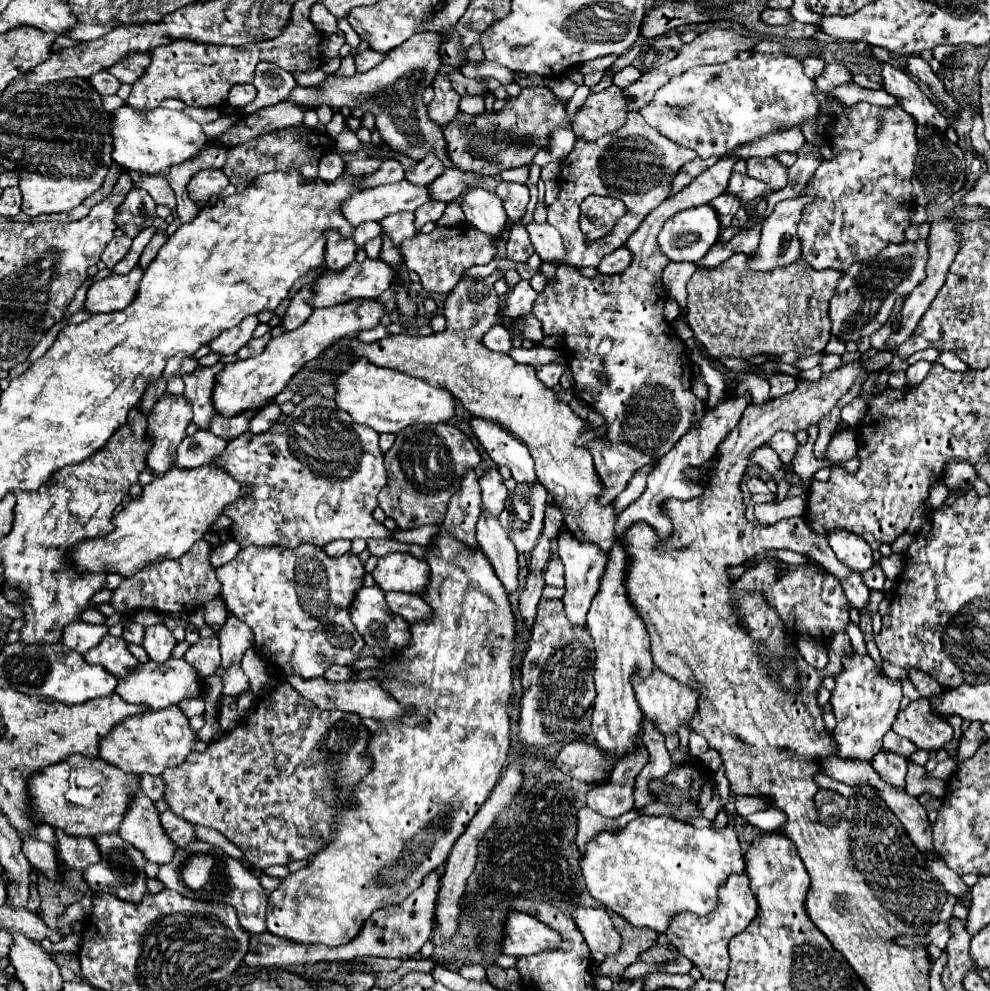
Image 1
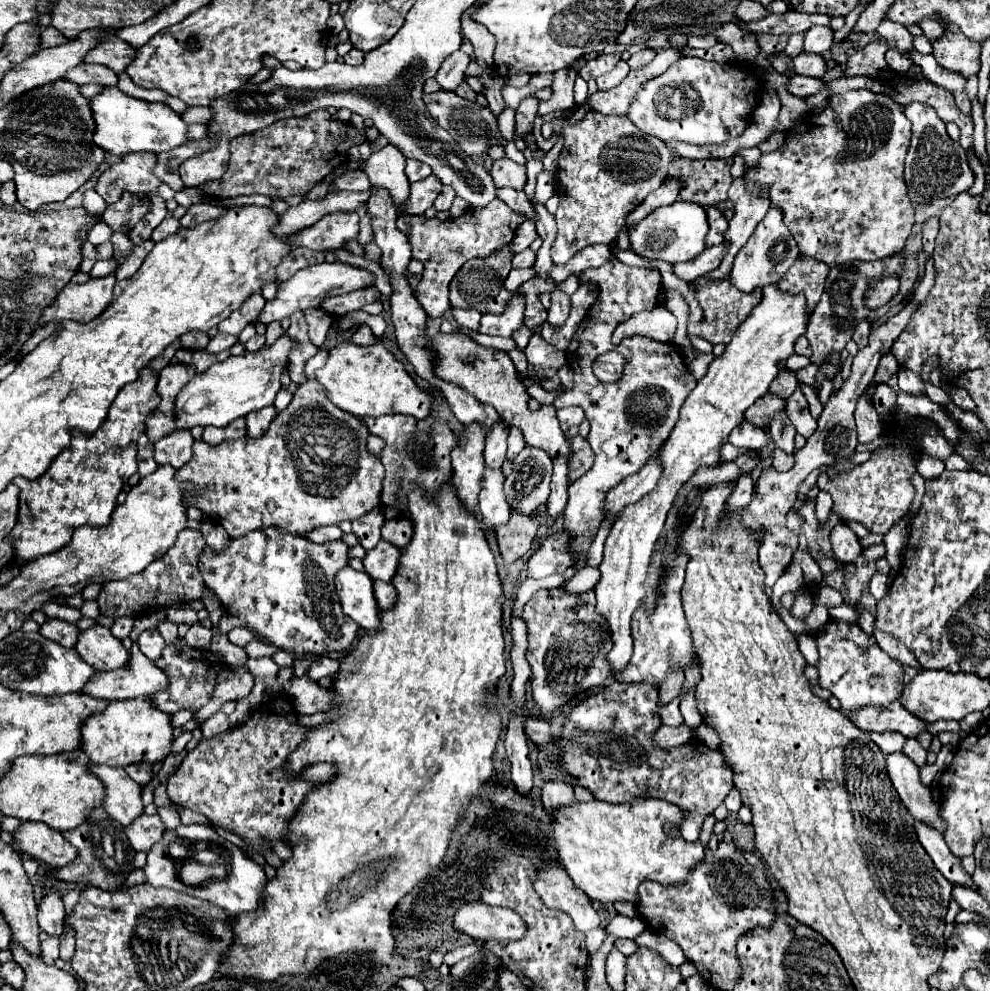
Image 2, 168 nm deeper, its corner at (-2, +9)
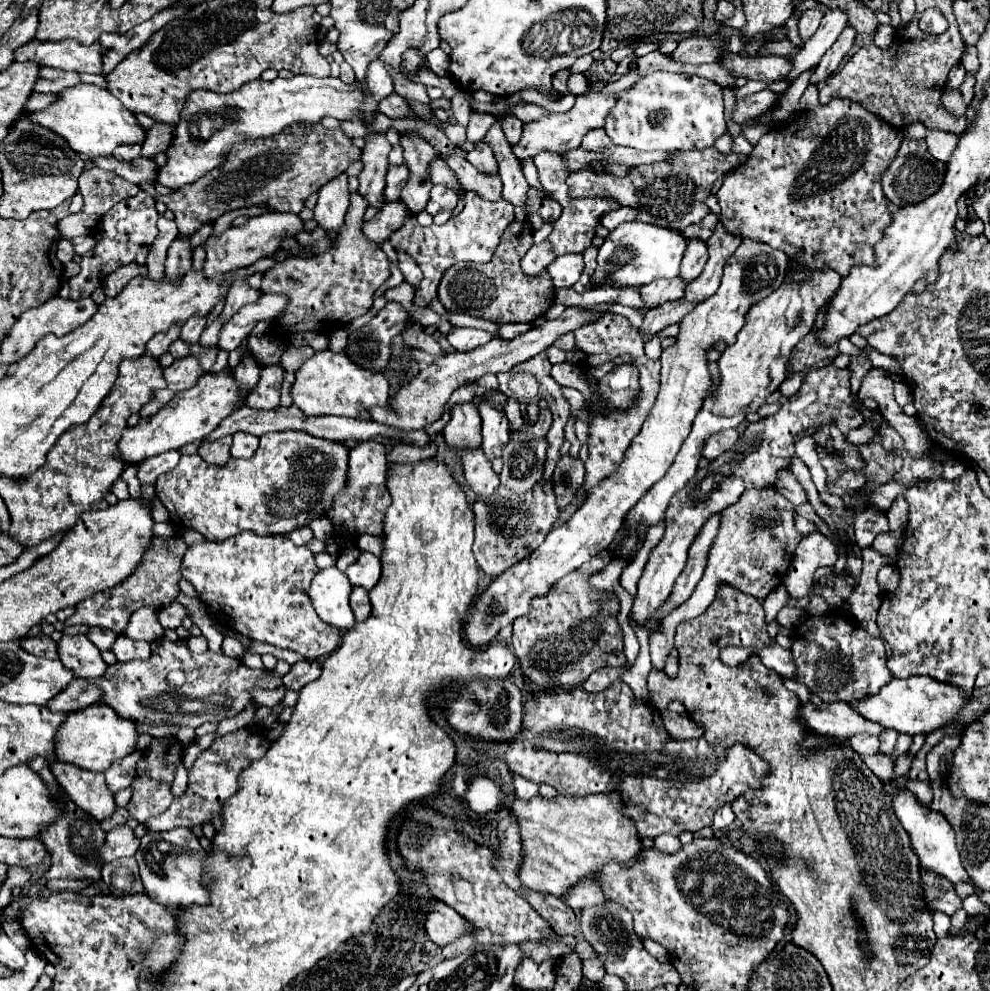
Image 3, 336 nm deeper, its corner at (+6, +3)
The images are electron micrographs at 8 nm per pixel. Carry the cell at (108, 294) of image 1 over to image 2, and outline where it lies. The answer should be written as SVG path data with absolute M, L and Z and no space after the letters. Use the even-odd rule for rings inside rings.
M108 275L104 279L90 279L82 285L66 285L58 299L42 311L42 319L38 319L38 327L44 327L52 321L78 321L88 323L94 317L98 317L108 303L112 301L112 289L116 285L114 275Z

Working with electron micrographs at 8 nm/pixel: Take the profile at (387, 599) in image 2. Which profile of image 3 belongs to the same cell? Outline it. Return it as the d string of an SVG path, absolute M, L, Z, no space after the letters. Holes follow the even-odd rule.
M362 587L352 589L350 607L354 611L356 621L366 621L366 617L370 617L370 613L372 613L372 605L370 605L370 599L368 599L368 589L362 589Z

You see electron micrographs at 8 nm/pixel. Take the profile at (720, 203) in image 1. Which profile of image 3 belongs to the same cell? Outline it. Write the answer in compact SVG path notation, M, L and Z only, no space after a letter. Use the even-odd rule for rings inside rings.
M692 239L692 241L688 243L688 249L686 249L684 259L682 259L680 277L682 277L682 279L686 279L686 281L696 279L696 277L702 273L706 259L708 259L706 243L704 243L702 239Z

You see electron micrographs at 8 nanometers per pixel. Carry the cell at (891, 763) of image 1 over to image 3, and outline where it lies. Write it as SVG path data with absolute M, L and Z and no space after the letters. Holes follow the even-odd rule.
M898 789L894 795L892 795L892 803L894 803L894 811L896 811L896 817L900 819L900 823L904 825L904 829L908 831L910 839L912 839L912 847L920 859L920 865L922 869L930 869L930 871L936 871L940 873L942 877L946 877L950 883L960 883L960 881L970 881L968 873L964 871L962 863L960 863L960 853L956 849L956 835L948 823L948 819L930 809L930 807L924 807L918 797L908 791L908 789Z

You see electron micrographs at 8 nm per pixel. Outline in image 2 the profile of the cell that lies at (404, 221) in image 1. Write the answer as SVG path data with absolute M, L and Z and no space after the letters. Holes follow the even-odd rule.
M390 143L386 147L382 147L380 151L372 153L372 157L366 161L366 165L362 165L360 159L348 161L350 169L364 171L368 175L370 183L388 189L400 211L402 211L402 203L410 195L410 183L404 175L404 163L406 163L406 157L402 155L402 151L398 151Z

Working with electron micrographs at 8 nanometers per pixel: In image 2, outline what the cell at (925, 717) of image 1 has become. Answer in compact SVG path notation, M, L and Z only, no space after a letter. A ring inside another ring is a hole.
M898 701L890 703L890 707L862 707L860 711L850 711L848 719L866 733L896 731L906 737L916 737L926 731L926 723L906 711Z

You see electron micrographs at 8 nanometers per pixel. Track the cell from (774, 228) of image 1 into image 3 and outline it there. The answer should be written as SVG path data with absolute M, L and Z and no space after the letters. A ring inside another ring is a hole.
M744 239L740 243L740 247L724 265L720 289L706 301L698 303L696 309L680 321L676 345L662 351L658 399L650 409L650 415L646 417L640 433L628 447L626 457L618 467L618 473L612 473L600 485L590 489L584 505L564 525L554 527L538 549L534 549L528 557L518 561L516 565L506 569L496 581L492 581L492 585L482 593L476 607L470 611L470 621L466 621L464 637L468 645L482 647L490 643L502 627L510 625L516 617L522 617L526 615L526 611L530 611L530 599L534 595L546 595L550 585L554 585L558 579L562 579L570 571L576 571L582 563L590 561L600 551L608 549L618 529L622 527L624 515L636 505L640 497L646 495L646 491L656 481L664 477L690 433L692 421L698 413L698 405L702 405L702 397L706 395L706 385L710 385L706 351L712 349L712 345L718 341L734 343L734 337L742 329L750 305L768 297L782 285L788 263L790 261L786 253L766 243L752 239Z

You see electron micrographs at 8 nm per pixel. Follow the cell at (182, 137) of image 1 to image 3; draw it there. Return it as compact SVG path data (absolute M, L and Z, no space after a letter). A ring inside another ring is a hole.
M78 83L70 89L64 89L62 93L58 93L56 103L52 103L48 109L34 111L32 117L40 125L62 135L70 149L88 159L110 157L116 147L144 143L146 139L146 129L138 123L132 111L128 111L110 91L88 83Z

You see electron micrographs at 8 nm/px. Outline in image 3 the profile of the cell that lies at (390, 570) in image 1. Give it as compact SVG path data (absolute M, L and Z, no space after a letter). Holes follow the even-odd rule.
M362 551L360 557L346 569L346 575L352 585L372 589L380 577L380 557L376 557L374 553Z

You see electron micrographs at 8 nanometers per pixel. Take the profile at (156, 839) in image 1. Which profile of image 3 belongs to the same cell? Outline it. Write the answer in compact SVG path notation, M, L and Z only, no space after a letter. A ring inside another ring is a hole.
M60 761L52 765L52 773L60 787L68 791L68 797L98 821L108 819L116 811L114 793L108 789L104 773L90 773Z

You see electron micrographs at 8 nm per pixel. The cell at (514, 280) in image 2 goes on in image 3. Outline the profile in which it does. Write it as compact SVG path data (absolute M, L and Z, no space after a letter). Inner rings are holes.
M570 253L570 255L562 255L556 257L550 265L548 265L548 273L554 281L554 287L572 287L584 269L584 261L582 261L582 253Z

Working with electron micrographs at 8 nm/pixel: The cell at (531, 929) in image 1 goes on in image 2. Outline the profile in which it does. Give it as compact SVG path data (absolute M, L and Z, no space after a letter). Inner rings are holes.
M472 901L454 913L454 929L480 941L516 941L526 933L526 923L512 909L490 907L480 901Z

